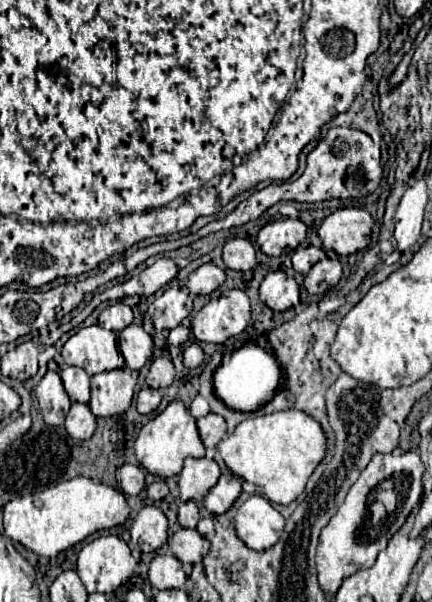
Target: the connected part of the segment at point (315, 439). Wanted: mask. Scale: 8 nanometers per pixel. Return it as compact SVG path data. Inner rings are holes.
M283 410L283 412L273 412L265 416L255 416L243 420L235 432L227 434L219 444L217 444L217 460L221 462L223 472L231 472L243 480L243 490L249 494L259 494L265 496L273 504L289 504L293 502L303 490L313 474L313 470L319 466L319 462L327 454L327 436L321 424L311 418L309 414L301 410Z

